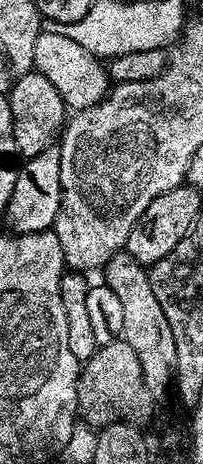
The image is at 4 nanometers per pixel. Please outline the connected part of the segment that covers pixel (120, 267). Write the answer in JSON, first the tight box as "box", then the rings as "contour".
{"box":[104,250,178,382],"contour":[[[123,250],[117,252],[104,266],[105,272],[104,282],[115,292],[116,299],[123,308],[124,330],[121,339],[126,340],[140,358],[143,378],[148,382],[173,381],[178,371],[176,338],[172,338],[172,326],[168,326],[168,318],[164,318],[164,310],[160,310],[160,302],[156,302],[156,293],[152,291],[147,265],[136,262],[136,258]]]}

